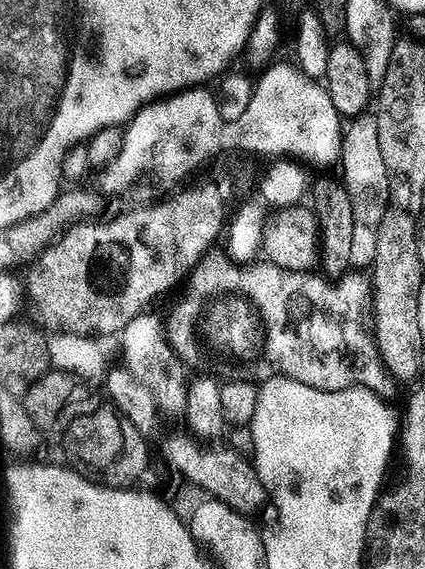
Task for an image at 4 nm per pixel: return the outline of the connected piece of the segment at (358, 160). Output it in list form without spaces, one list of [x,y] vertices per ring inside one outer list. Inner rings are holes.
[[[364,114],[353,119],[343,131],[340,154],[341,179],[350,194],[354,211],[354,231],[350,242],[350,266],[358,270],[371,267],[376,256],[377,228],[389,203],[389,182],[381,143],[378,142],[378,126],[375,117]],[[351,124],[351,125],[350,125]],[[366,267],[366,268],[364,268]]]

